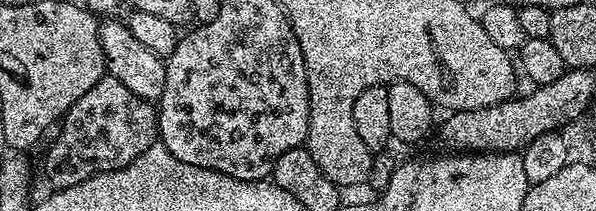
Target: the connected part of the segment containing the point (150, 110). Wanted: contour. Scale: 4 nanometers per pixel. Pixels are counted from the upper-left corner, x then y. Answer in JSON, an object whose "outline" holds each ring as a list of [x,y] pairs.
{"outline":[[[105,75],[71,105],[61,127],[44,159],[44,173],[53,190],[74,187],[98,174],[128,166],[157,142],[159,116],[151,102],[139,99],[111,75]]]}

